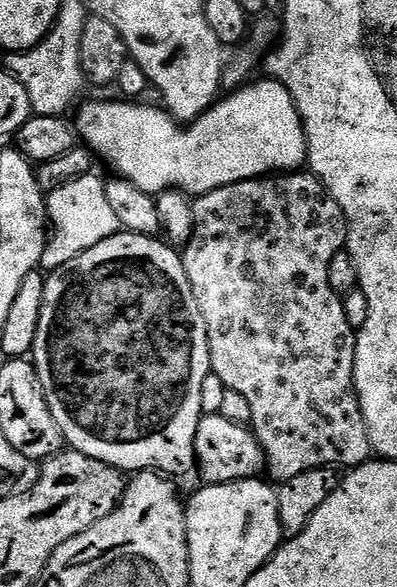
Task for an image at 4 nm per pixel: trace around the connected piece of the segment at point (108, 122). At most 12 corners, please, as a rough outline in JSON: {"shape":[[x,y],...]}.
{"shape":[[272,77],[178,123],[82,102],[80,142],[154,197],[293,173],[301,114]]}

